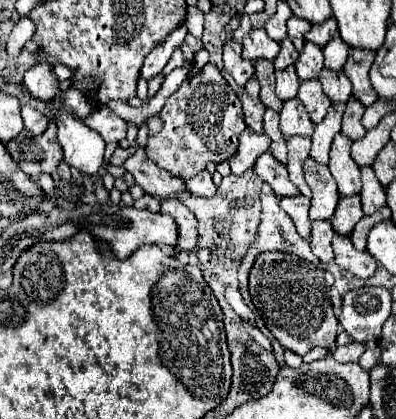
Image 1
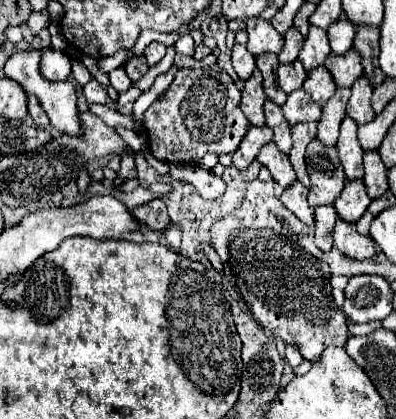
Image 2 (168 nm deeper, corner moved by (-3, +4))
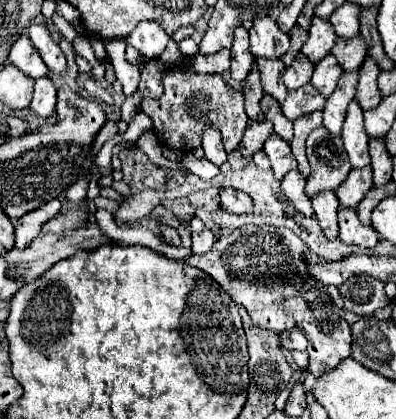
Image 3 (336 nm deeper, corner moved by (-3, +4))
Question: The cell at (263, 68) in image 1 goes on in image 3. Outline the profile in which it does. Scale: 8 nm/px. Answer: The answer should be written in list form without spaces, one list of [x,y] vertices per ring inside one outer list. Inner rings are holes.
[[[256,57],[256,65],[258,71],[262,75],[262,87],[268,95],[272,95],[278,103],[284,103],[288,91],[282,83],[282,71],[284,71],[284,63],[280,59],[264,59],[264,57]]]

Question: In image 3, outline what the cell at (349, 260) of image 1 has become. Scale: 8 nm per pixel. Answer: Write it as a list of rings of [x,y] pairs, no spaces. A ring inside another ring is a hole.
[[[338,209],[338,223],[340,223],[340,239],[350,245],[360,247],[374,247],[378,243],[378,233],[372,227],[366,227],[358,221],[356,211]]]

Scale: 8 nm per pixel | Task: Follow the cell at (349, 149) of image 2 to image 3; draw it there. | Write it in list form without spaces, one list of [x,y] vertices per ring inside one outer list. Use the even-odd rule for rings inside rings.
[[[352,101],[348,107],[344,129],[342,129],[342,141],[344,141],[344,149],[348,153],[352,167],[360,169],[370,163],[368,135],[364,131],[364,123],[362,123],[362,109],[358,107],[356,101]]]

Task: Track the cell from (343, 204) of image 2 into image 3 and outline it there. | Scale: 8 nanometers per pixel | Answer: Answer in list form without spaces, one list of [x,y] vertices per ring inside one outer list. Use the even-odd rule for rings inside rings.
[[[370,165],[364,169],[352,169],[346,181],[338,187],[336,197],[342,207],[354,209],[358,203],[366,197],[366,193],[372,189],[372,171]]]

